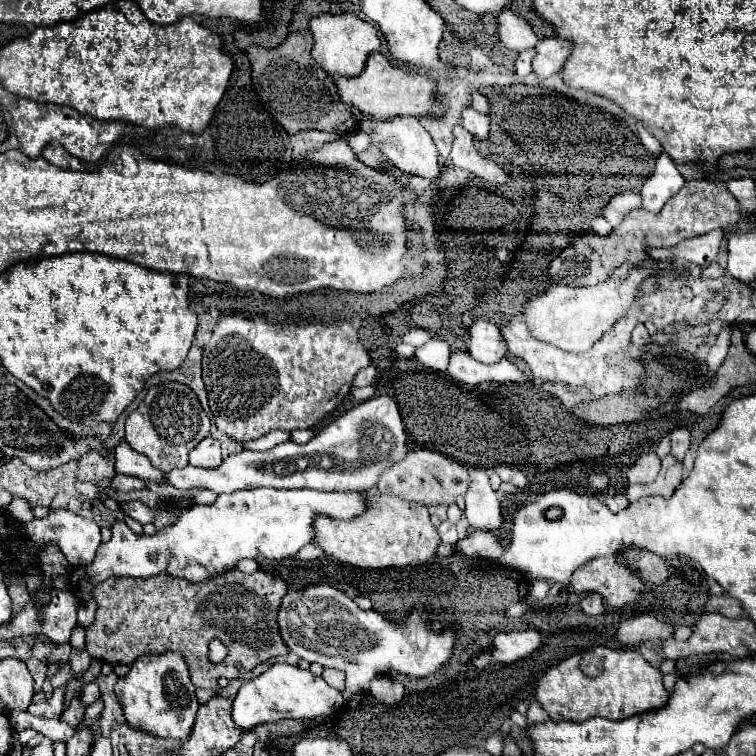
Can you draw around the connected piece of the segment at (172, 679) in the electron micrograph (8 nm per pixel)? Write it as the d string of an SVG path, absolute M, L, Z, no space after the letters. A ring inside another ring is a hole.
M169 651L161 655L141 655L141 659L135 659L131 665L129 673L115 683L115 693L123 705L125 719L129 719L133 727L179 741L189 737L199 703L189 679L189 667L179 653Z

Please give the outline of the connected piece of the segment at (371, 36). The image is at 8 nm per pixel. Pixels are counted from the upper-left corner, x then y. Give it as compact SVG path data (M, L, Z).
M321 13L311 19L309 31L313 35L313 47L311 47L313 59L317 63L321 63L321 67L327 73L335 73L335 75L343 75L343 77L359 75L365 67L367 55L379 51L379 47L381 47L379 31L371 23L365 23L363 19L355 17L353 13L341 13L341 15Z

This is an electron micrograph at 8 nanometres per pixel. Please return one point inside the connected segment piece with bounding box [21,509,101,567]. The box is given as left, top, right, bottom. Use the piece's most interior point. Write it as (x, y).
(78, 537)

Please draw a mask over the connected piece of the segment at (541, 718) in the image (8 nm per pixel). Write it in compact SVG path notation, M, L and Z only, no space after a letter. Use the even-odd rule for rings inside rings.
M531 701L529 711L527 711L527 723L537 725L537 723L545 723L545 721L549 721L549 715L545 715L545 711L535 701Z

